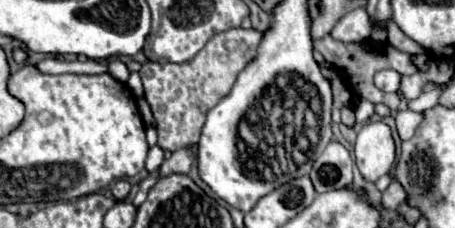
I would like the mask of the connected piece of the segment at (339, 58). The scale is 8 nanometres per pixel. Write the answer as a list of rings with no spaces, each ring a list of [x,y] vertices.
[[[328,34],[328,36],[324,36],[322,40],[314,42],[314,48],[316,48],[318,52],[322,52],[322,56],[326,58],[326,62],[330,62],[340,74],[344,74],[344,76],[350,80],[350,84],[352,84],[352,88],[358,92],[358,96],[370,100],[372,104],[378,104],[378,102],[388,104],[382,96],[374,96],[372,76],[374,76],[378,70],[392,68],[392,70],[398,70],[398,72],[402,72],[402,74],[414,74],[414,72],[416,72],[416,66],[408,60],[408,54],[398,52],[398,50],[392,48],[392,46],[386,46],[384,52],[376,52],[376,50],[364,46],[364,44],[344,44],[344,42],[336,42],[336,40],[332,40],[330,34]]]

